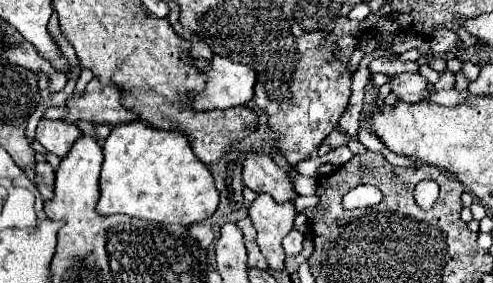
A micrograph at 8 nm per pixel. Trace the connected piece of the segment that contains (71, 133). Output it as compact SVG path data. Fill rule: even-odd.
M41 119L39 127L37 127L37 135L35 139L49 151L55 153L57 157L65 157L71 147L75 145L75 141L81 137L83 133L79 131L77 125L65 123L65 121L49 121L49 119Z

